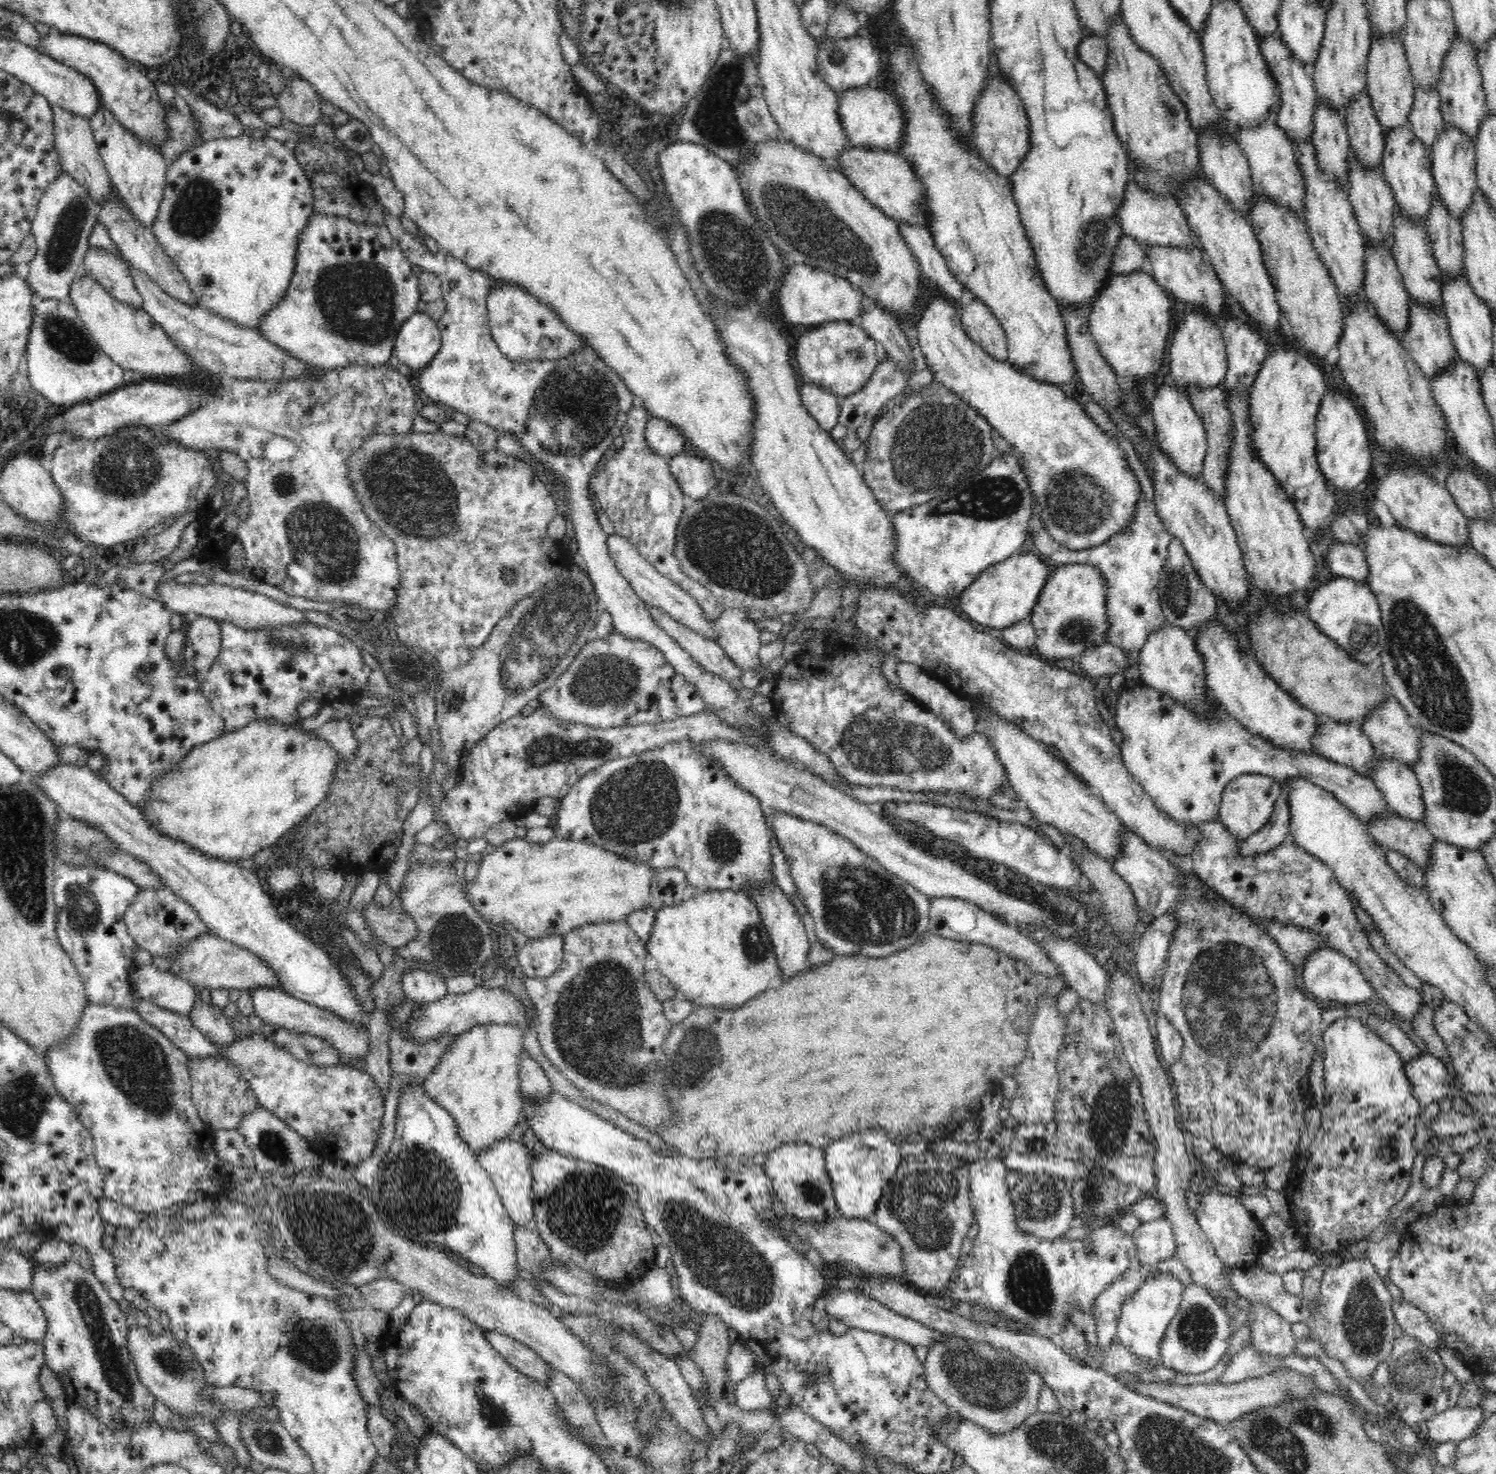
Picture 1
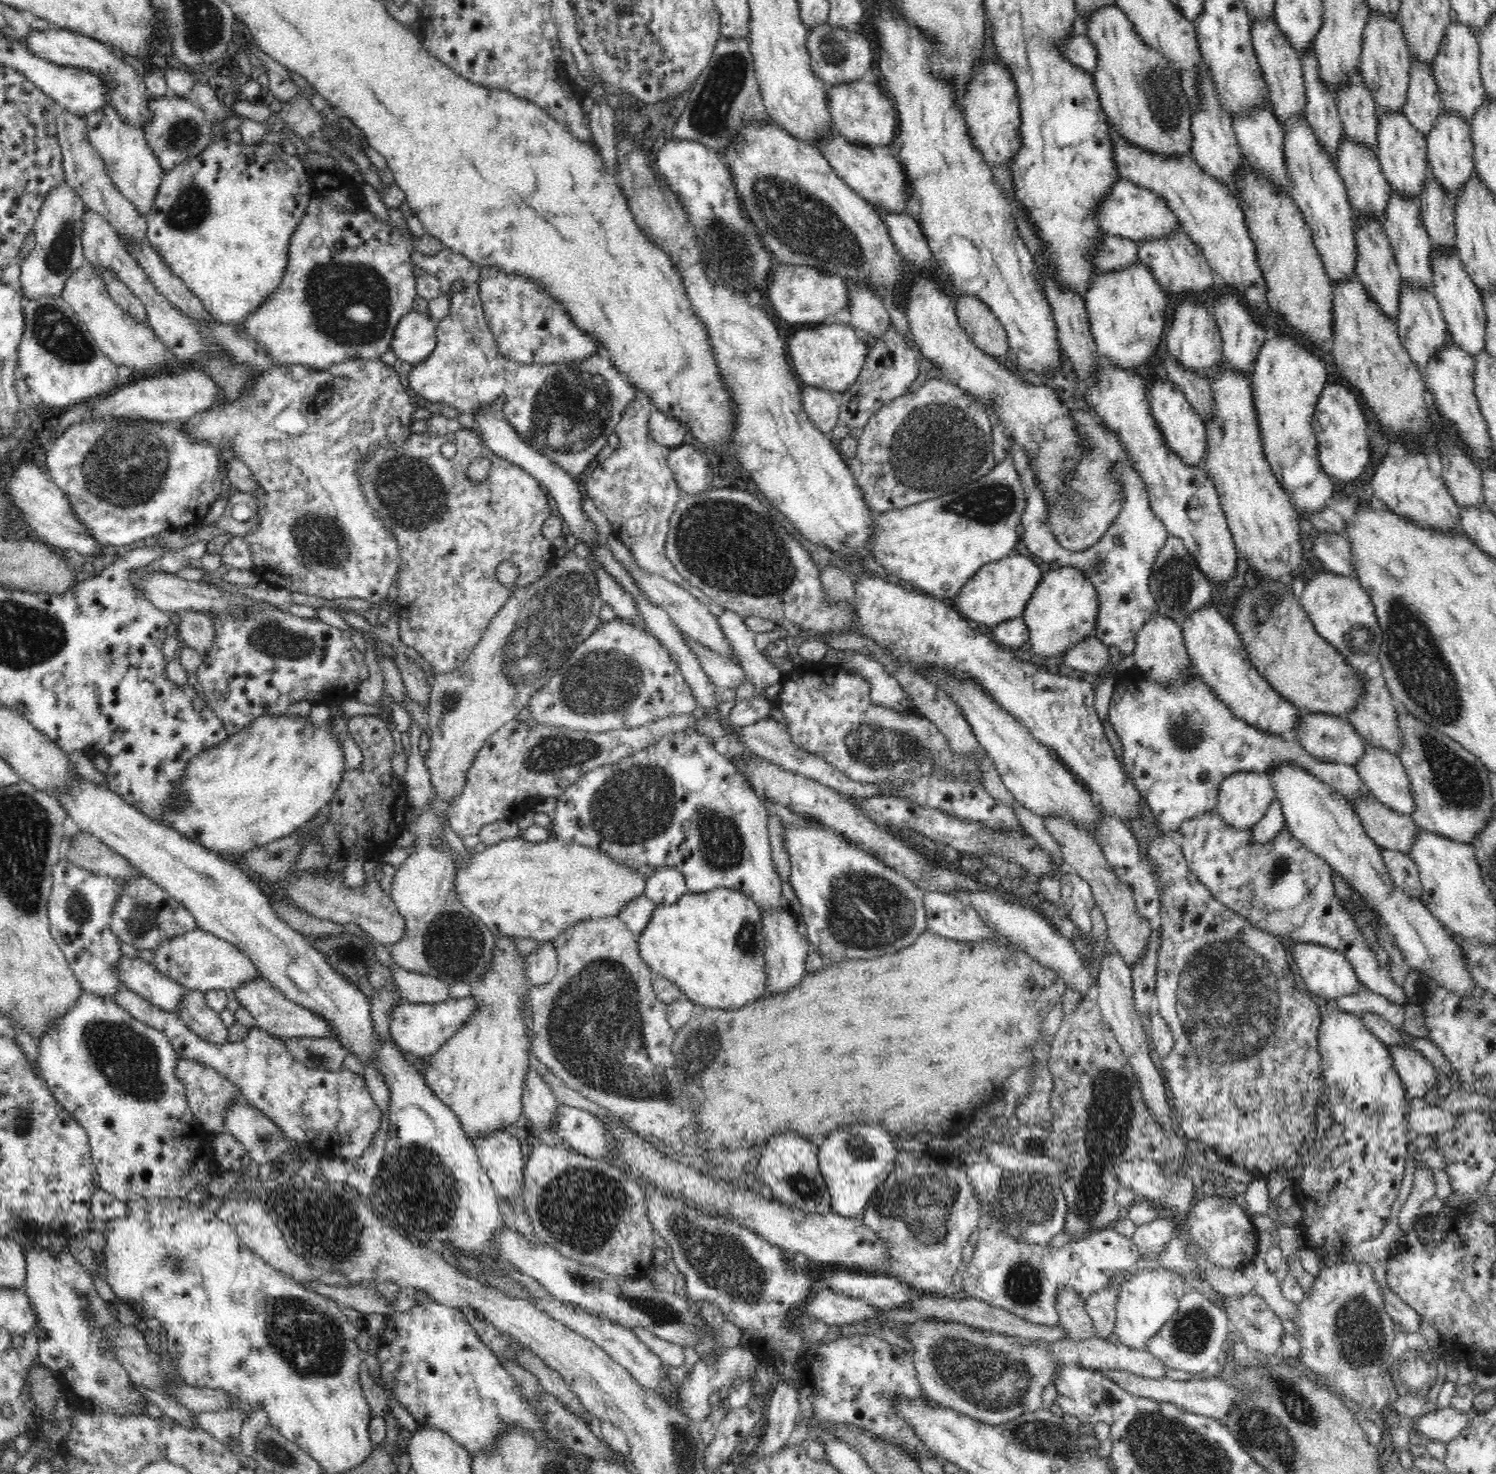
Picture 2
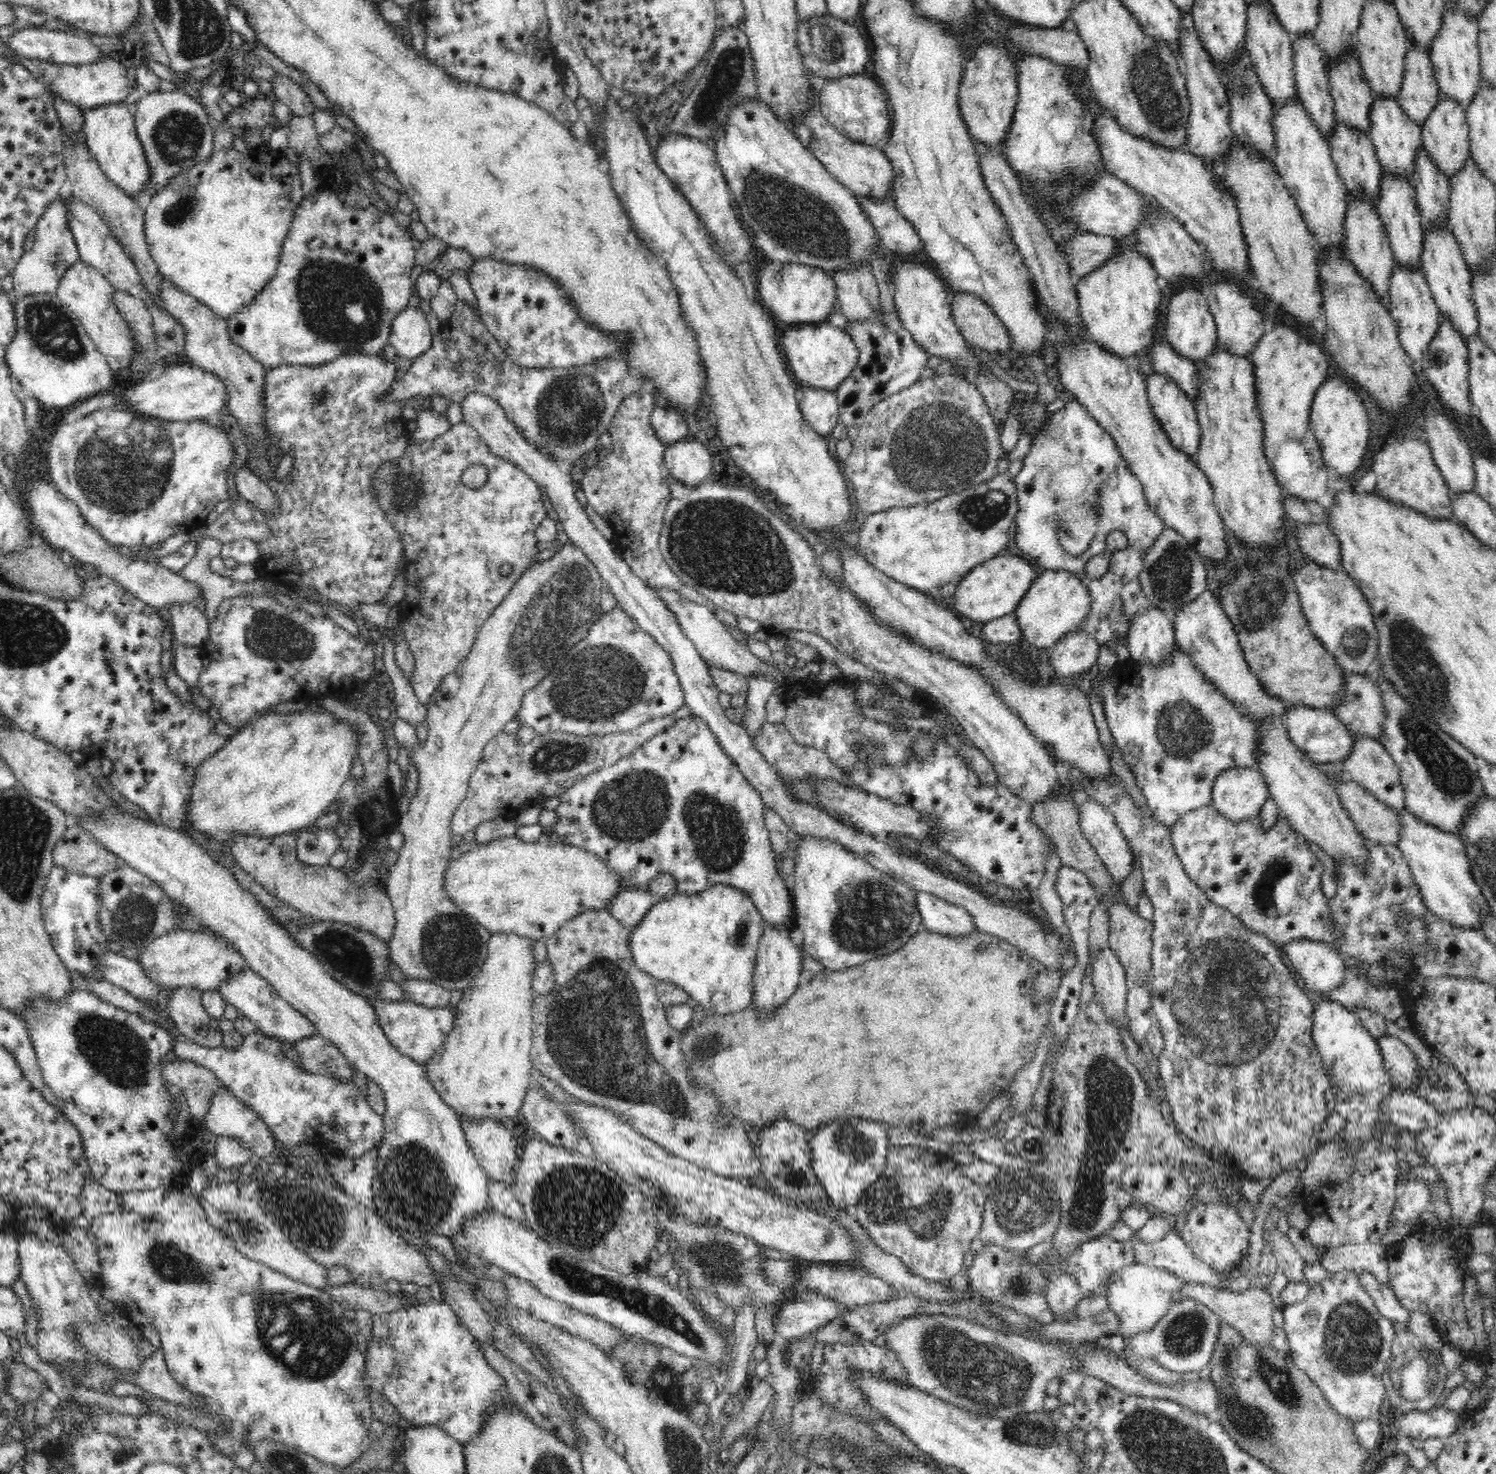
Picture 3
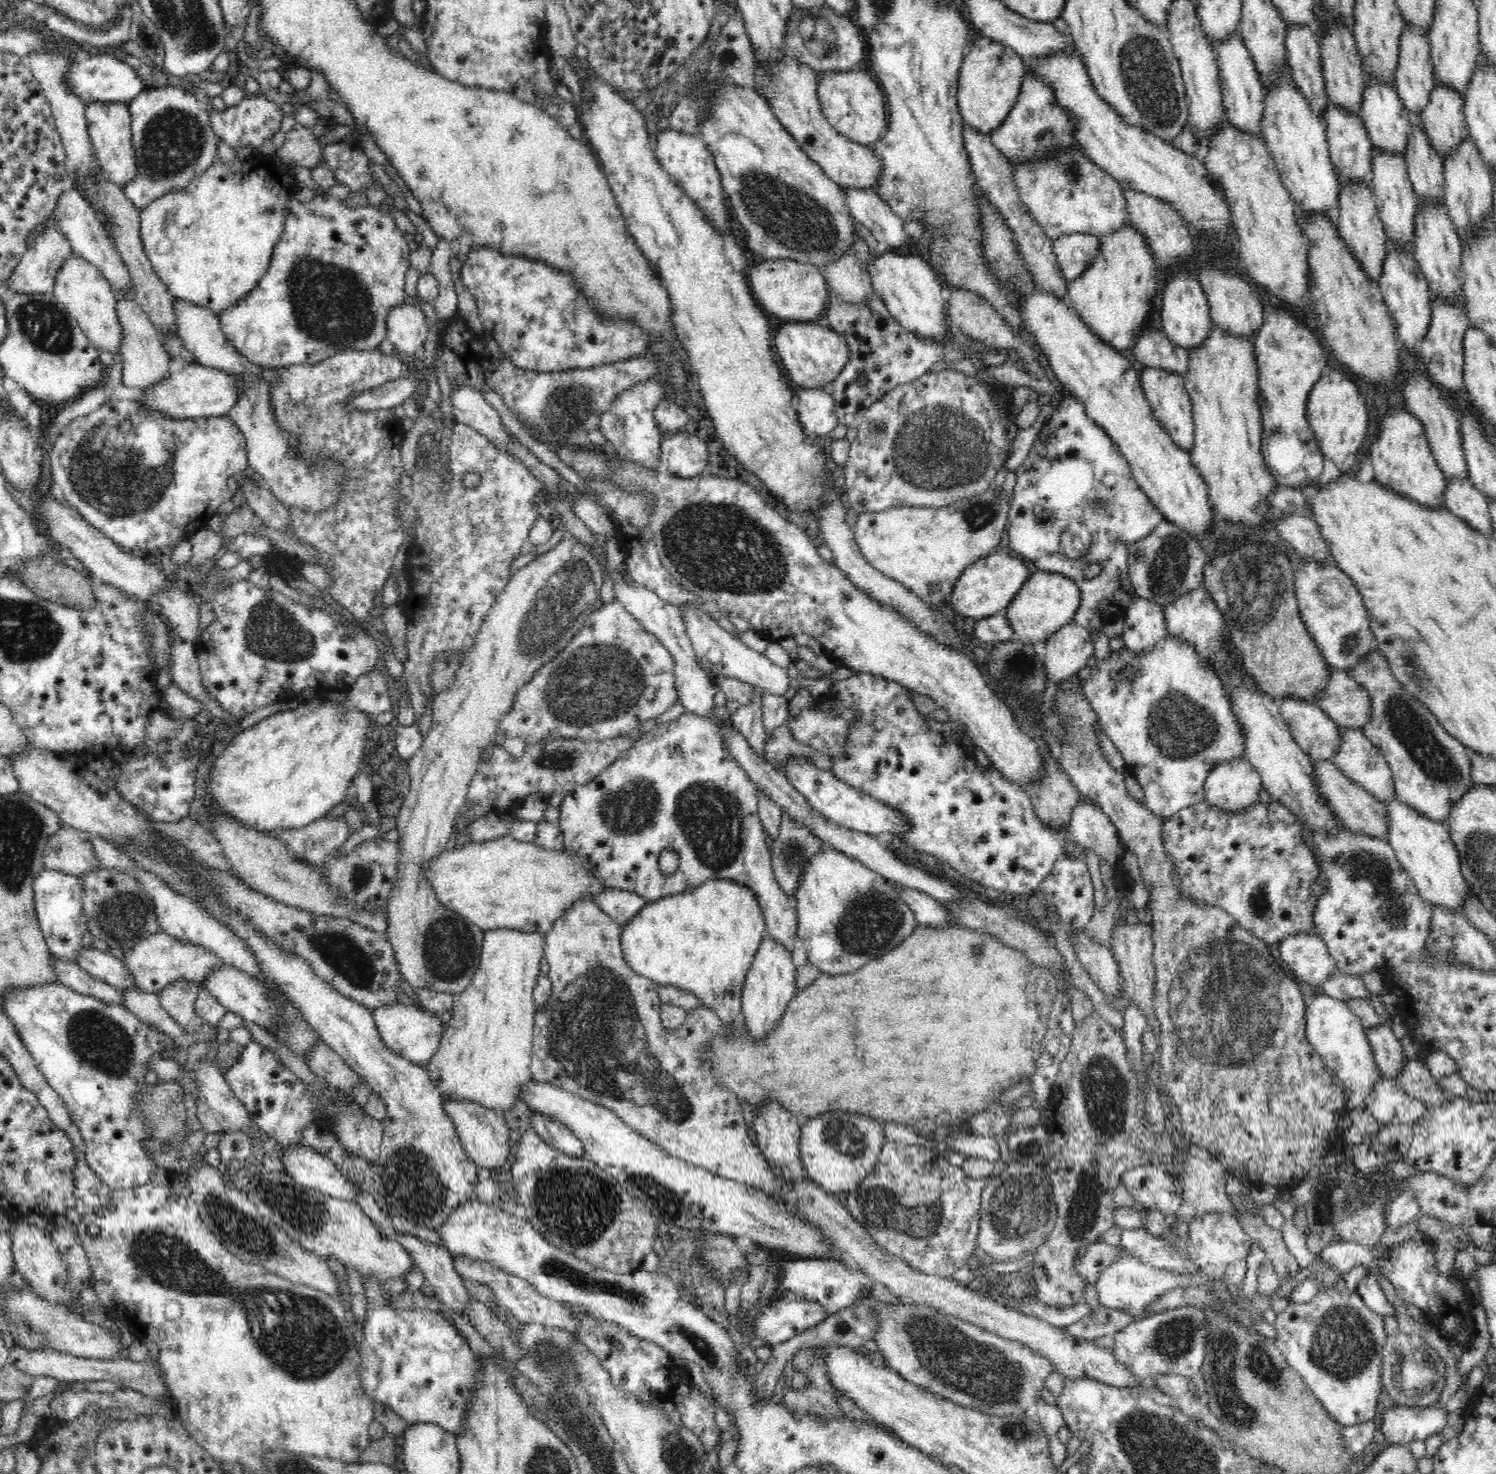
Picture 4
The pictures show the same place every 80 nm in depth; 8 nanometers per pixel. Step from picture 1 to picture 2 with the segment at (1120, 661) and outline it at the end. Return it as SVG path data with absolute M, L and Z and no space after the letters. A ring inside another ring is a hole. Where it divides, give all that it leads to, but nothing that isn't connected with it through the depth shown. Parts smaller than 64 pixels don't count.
M1092 636L1072 643L1062 656L1066 668L1084 671L1090 675L1100 674L1110 661L1108 646Z

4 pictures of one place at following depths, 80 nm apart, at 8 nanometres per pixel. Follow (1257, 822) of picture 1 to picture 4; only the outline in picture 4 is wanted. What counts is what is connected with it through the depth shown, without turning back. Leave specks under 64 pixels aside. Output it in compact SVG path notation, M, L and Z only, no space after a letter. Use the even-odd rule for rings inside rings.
M1232 759L1215 764L1206 775L1204 788L1204 801L1228 813L1244 811L1249 804L1258 802L1258 794L1264 789L1259 772L1244 759Z

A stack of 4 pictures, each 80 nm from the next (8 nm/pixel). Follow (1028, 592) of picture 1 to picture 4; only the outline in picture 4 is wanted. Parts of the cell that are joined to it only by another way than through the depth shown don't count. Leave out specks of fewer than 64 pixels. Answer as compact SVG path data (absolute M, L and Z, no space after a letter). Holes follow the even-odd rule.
M993 553L969 564L958 577L950 594L950 603L958 617L970 616L983 619L993 614L1005 612L1009 602L1029 579L1030 570L1023 561L1008 554Z

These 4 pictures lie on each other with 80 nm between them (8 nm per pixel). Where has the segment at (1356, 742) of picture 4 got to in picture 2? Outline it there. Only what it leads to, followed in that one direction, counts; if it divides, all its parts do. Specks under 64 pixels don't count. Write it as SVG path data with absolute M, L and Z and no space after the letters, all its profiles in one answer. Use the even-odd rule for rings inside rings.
M1366 745L1364 754L1353 764L1369 792L1394 812L1414 812L1410 779L1399 756L1378 746Z

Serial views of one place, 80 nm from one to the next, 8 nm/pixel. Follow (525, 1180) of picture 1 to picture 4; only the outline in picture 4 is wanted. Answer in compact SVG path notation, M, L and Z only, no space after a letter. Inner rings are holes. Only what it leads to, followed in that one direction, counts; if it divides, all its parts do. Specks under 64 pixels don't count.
M443 1097L443 1107L449 1119L454 1123L456 1133L460 1137L460 1143L464 1145L467 1155L479 1168L494 1169L508 1167L508 1153L510 1152L509 1136L510 1129L502 1114L486 1108L474 1101L462 1101L462 1099Z

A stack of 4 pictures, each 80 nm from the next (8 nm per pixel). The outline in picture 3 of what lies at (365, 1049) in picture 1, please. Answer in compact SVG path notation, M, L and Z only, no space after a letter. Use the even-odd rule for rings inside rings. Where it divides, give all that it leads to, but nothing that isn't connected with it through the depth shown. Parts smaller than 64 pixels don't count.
M246 966L237 975L225 980L217 986L217 990L228 1005L233 1006L239 1014L251 1020L257 1026L257 1030L264 1035L292 1044L314 1034L315 1026L310 1020L286 1003L278 992L274 991L274 987L251 967Z

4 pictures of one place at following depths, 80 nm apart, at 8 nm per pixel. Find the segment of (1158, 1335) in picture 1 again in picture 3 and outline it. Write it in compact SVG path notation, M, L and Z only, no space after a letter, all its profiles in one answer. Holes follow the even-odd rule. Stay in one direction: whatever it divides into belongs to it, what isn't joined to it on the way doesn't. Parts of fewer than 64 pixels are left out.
M1136 1262L1112 1273L1101 1290L1105 1291L1109 1308L1120 1318L1118 1332L1124 1338L1132 1338L1139 1332L1151 1329L1169 1311L1174 1302L1177 1302L1177 1294L1185 1283L1167 1270Z

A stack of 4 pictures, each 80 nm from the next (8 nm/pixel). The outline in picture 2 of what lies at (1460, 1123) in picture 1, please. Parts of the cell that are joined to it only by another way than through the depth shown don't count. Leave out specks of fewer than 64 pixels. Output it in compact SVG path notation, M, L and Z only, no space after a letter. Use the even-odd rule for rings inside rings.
M1416 1097L1407 1100L1405 1119L1411 1130L1430 1136L1457 1125L1456 1113L1441 1109L1438 1105L1428 1104L1425 1099Z

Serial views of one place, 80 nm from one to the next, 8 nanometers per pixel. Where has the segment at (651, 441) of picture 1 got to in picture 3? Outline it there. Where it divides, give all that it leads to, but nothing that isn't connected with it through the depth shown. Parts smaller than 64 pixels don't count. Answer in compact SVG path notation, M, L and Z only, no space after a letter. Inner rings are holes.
M658 406L653 411L652 427L666 446L687 436L688 427L683 416L683 413L677 412L674 408L664 408L664 406Z

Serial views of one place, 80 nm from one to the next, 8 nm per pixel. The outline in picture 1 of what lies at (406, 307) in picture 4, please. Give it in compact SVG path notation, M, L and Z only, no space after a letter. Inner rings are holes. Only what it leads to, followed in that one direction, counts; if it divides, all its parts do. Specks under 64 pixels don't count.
M416 311L398 329L393 350L400 363L418 370L428 366L441 344L437 322L425 312Z

